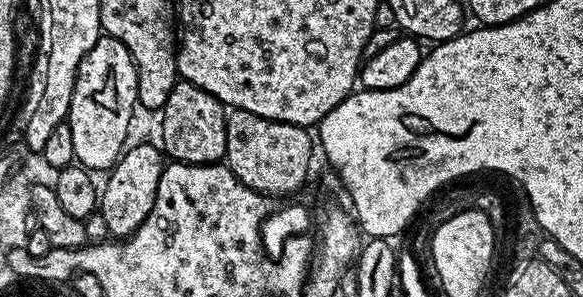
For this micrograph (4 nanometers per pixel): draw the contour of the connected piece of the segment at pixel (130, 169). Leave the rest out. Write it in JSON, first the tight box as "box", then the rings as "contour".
{"box":[100,143,164,240],"contour":[[[138,143],[127,146],[118,162],[110,168],[105,176],[106,184],[100,187],[100,210],[104,222],[108,224],[110,235],[115,240],[126,238],[140,227],[144,217],[152,213],[152,205],[156,201],[156,189],[160,185],[164,152],[161,146],[150,143]]]}

